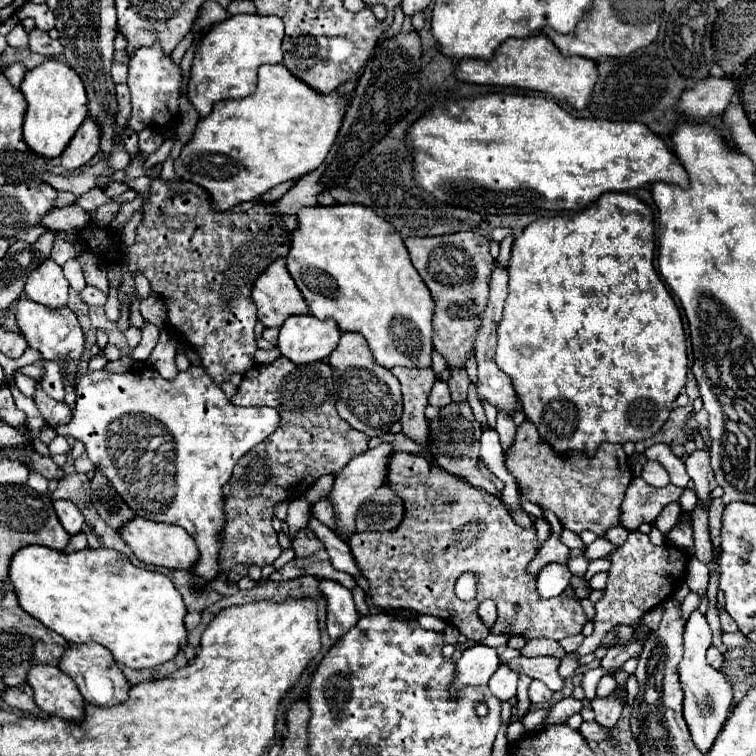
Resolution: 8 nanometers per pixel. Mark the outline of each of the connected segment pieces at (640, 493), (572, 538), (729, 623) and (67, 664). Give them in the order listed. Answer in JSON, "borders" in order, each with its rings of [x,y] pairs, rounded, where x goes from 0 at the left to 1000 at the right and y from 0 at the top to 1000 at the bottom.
{"borders":[[[[848,631],[836,634],[823,665],[820,694],[831,702],[841,702],[847,692],[865,692],[876,671],[897,663],[905,647],[899,644],[862,644]]],[[[751,700],[743,702],[743,718],[746,718],[749,724],[754,724],[754,726],[775,726],[772,716],[770,716],[762,705],[757,705],[757,702],[751,702]]],[[[948,803],[950,813],[952,816],[954,831],[958,836],[971,837],[976,835],[974,823],[966,816],[960,807]]],[[[130,851],[95,853],[82,866],[79,885],[101,901],[101,906],[103,906],[111,927],[119,930],[119,933],[156,933],[156,930],[161,930],[161,927],[169,925],[169,917],[172,917],[175,906],[169,903],[169,898],[159,888],[159,882],[151,874],[148,864],[140,856],[130,853]]]]}

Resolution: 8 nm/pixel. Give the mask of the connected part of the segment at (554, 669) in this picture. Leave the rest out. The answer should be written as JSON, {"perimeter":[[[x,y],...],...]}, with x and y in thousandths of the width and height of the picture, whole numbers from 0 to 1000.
{"perimeter":[[[680,869],[675,874],[667,874],[667,880],[675,880],[683,890],[693,890],[704,898],[714,898],[725,906],[728,914],[741,914],[746,906],[746,898],[738,893],[741,874],[735,869]]]}

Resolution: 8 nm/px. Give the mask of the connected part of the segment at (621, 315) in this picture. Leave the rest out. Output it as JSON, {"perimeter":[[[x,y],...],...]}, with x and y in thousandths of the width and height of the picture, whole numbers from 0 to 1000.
{"perimeter":[[[799,255],[780,274],[735,287],[714,287],[680,316],[677,340],[672,348],[672,396],[667,403],[667,419],[659,427],[659,459],[653,478],[659,485],[677,501],[677,509],[690,530],[696,552],[712,565],[714,578],[728,586],[738,599],[770,597],[775,602],[786,602],[791,589],[799,583],[807,586],[828,586],[828,583],[849,583],[862,578],[884,554],[889,544],[889,533],[897,525],[899,515],[907,507],[910,491],[910,470],[907,470],[907,440],[899,411],[884,388],[881,377],[873,372],[865,358],[865,284],[862,276],[833,255]]]}

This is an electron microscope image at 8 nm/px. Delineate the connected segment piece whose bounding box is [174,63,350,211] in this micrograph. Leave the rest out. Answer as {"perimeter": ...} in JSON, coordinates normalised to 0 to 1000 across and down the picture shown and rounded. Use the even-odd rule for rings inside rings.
{"perimeter":[[[373,83],[347,86],[341,91],[339,120],[323,131],[288,134],[280,149],[262,163],[257,181],[246,189],[246,194],[241,194],[238,208],[230,213],[230,224],[241,237],[270,247],[280,261],[283,276],[299,279],[317,269],[336,266],[360,247],[378,239],[392,239],[426,218],[447,181],[460,136],[460,128],[450,126],[447,120],[431,126],[415,123],[410,112],[394,107],[394,102],[389,102]]]}

